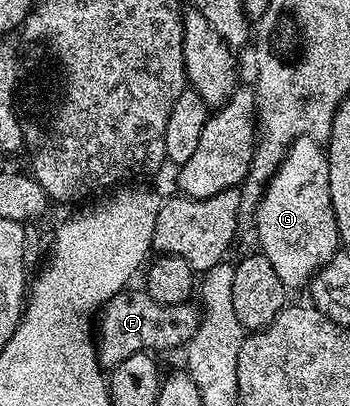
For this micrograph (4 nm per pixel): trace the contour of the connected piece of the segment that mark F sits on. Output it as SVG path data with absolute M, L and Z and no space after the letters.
M127 289L116 293L96 319L96 354L99 363L103 368L113 369L120 365L120 361L124 361L124 357L132 357L132 353L159 353L186 345L198 329L200 311L194 306L193 302L160 305L152 301L152 297L142 289Z

